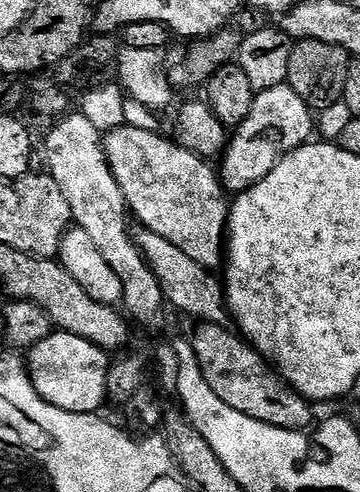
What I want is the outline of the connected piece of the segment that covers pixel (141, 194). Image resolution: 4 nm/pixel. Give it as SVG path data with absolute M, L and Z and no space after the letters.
M124 124L103 136L106 158L110 170L124 192L131 214L143 228L146 228L182 250L186 256L208 270L216 271L224 261L226 230L229 224L229 200L221 183L221 176L209 166L205 158L187 151L171 138L164 139L159 132L143 131Z

